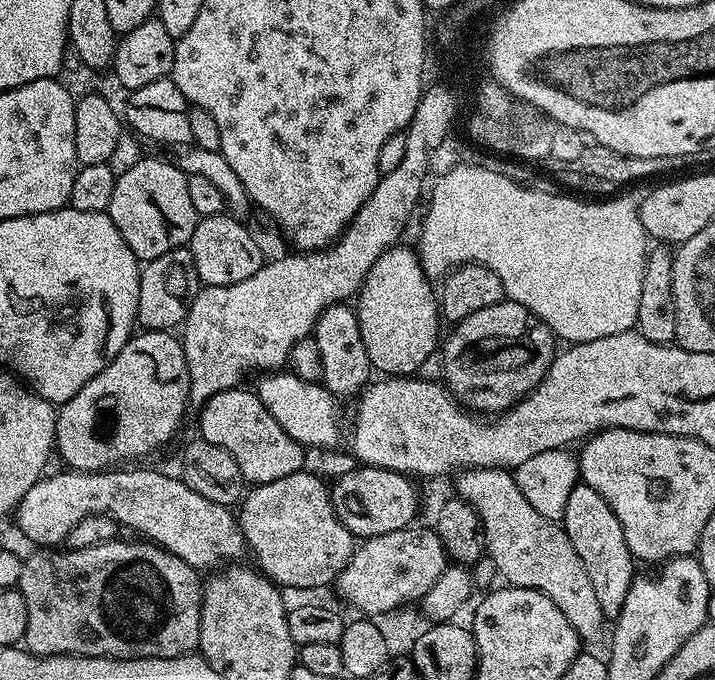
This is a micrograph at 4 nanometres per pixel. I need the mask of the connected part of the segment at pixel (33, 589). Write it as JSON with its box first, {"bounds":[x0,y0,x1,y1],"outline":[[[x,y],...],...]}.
{"bounds":[18,538,201,660],"outline":[[[117,538],[108,540],[105,544],[90,546],[89,548],[53,550],[51,547],[44,546],[39,550],[32,551],[23,560],[22,578],[18,585],[22,598],[26,598],[26,634],[22,641],[23,647],[34,656],[111,656],[114,660],[178,658],[179,656],[195,653],[200,646],[201,573],[197,569],[190,567],[182,558],[167,552],[165,548],[151,542],[136,540]]]}

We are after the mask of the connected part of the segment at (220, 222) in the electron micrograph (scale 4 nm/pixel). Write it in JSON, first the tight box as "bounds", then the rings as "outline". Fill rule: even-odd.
{"bounds":[186,214,266,288],"outline":[[[231,214],[197,219],[194,234],[188,239],[186,247],[192,251],[194,270],[198,270],[201,285],[209,288],[230,286],[250,278],[250,274],[258,274],[258,270],[265,264],[266,256],[259,242],[240,224],[243,223]]]}

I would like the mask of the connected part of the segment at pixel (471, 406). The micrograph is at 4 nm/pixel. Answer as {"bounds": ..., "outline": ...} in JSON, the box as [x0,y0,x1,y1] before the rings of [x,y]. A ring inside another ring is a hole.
{"bounds":[442,298,558,414],"outline":[[[507,298],[470,314],[453,328],[442,344],[442,380],[463,407],[480,414],[499,414],[530,395],[550,370],[558,351],[554,333],[526,306]]]}

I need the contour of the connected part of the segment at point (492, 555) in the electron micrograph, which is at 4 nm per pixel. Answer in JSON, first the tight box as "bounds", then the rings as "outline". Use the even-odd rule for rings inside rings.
{"bounds":[455,468,606,641],"outline":[[[470,468],[467,472],[459,473],[455,477],[456,492],[459,499],[464,500],[478,514],[478,518],[484,527],[484,546],[487,559],[492,559],[492,564],[505,576],[507,583],[514,588],[529,588],[546,594],[566,614],[566,618],[581,641],[592,640],[604,628],[606,617],[604,608],[600,605],[598,594],[594,594],[594,585],[590,583],[590,574],[586,574],[586,566],[582,566],[582,558],[578,558],[578,550],[570,542],[570,538],[564,533],[563,527],[555,520],[542,518],[526,497],[522,490],[518,490],[518,482],[515,475],[506,468]]]}

